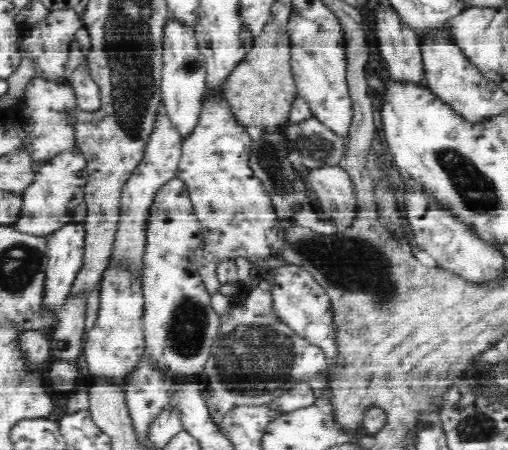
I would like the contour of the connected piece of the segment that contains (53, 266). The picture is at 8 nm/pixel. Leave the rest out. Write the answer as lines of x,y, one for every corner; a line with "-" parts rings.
70,222
45,236
49,250
45,283
45,304
53,313
58,313
60,305
70,294
74,281
77,280
77,275
81,272
82,265
85,264
86,235
84,222

